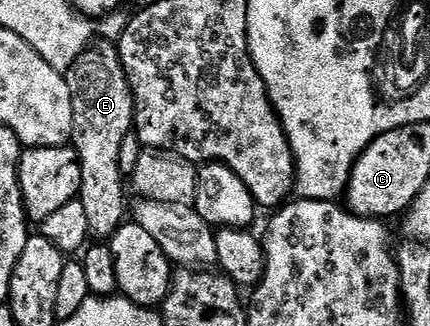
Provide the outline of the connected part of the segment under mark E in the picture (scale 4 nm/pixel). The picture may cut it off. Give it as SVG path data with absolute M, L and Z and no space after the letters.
M106 41L92 43L89 49L85 49L85 53L81 53L81 57L77 57L77 61L73 61L73 65L65 73L65 78L73 101L71 143L75 148L75 152L79 155L79 164L81 165L81 185L79 186L77 198L81 205L85 205L85 218L88 222L90 234L96 240L107 241L117 233L119 226L125 222L126 215L123 214L126 211L128 214L129 211L129 203L127 207L128 192L125 190L125 176L118 161L120 160L121 145L124 144L126 135L131 133L135 126L133 93L131 92L125 69L121 65L118 46Z

